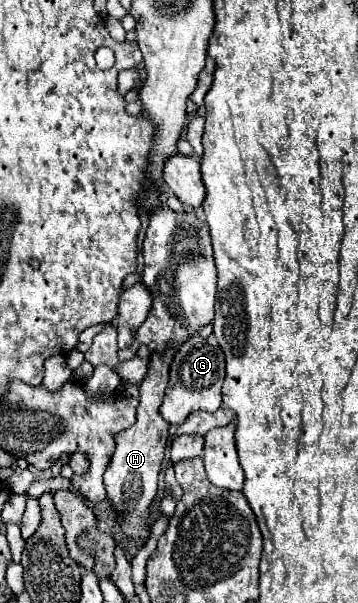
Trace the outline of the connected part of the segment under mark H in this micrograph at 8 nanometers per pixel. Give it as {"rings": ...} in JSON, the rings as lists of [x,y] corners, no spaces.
{"rings":[[[167,355],[167,359],[151,359],[151,375],[141,383],[141,403],[137,407],[137,421],[133,427],[119,431],[115,435],[115,453],[111,459],[111,467],[105,471],[105,491],[107,499],[111,503],[111,509],[115,511],[115,523],[119,525],[123,533],[125,547],[131,547],[131,539],[135,541],[135,547],[145,545],[151,535],[151,527],[147,525],[153,499],[157,495],[157,477],[161,471],[161,463],[165,457],[165,445],[169,439],[169,423],[159,415],[159,405],[163,401],[163,391],[169,381],[169,363],[173,355]]]}

